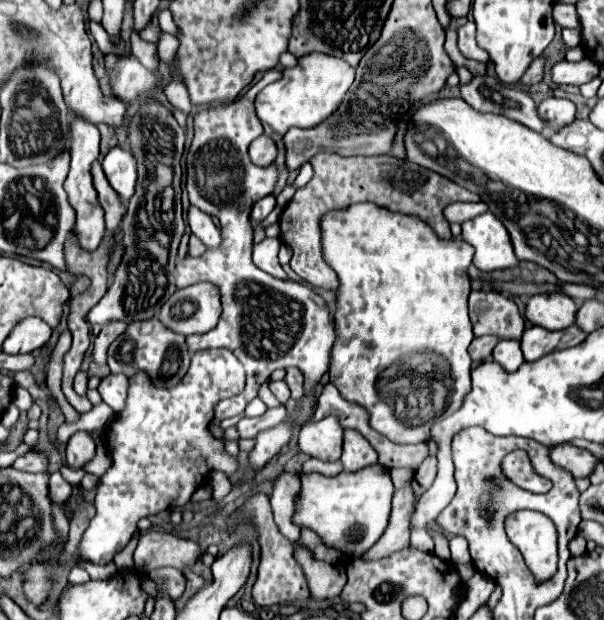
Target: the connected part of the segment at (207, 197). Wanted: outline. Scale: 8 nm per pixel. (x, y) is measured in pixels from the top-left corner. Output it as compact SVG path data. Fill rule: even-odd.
M268 70L244 96L240 96L234 102L222 104L222 106L210 106L206 110L200 110L194 116L194 138L192 138L192 146L188 150L186 156L186 190L190 196L190 204L198 206L204 212L212 212L214 216L218 216L220 220L220 232L222 232L222 244L218 248L208 248L202 256L198 258L184 258L176 262L176 286L178 288L186 288L188 284L196 284L196 282L212 282L220 288L220 298L222 298L222 320L208 330L206 334L190 334L186 338L188 342L188 350L194 354L198 350L204 348L228 348L234 352L234 356L242 362L242 366L246 368L246 388L242 394L222 400L216 406L216 414L214 420L224 420L236 414L242 414L246 404L258 396L258 388L264 382L264 378L268 378L276 368L288 368L288 366L296 366L304 372L306 376L306 396L302 400L302 404L298 406L300 412L300 424L310 420L312 414L312 406L314 400L310 398L312 386L316 382L320 382L320 378L328 372L330 366L330 348L334 344L334 324L330 320L328 308L326 304L316 306L314 304L314 292L308 288L302 288L300 282L294 280L276 280L270 274L262 272L260 268L254 266L252 262L252 224L250 224L250 210L254 206L254 202L258 202L260 198L268 196L274 192L274 186L278 182L278 170L274 164L266 166L266 168L258 168L256 164L252 164L250 156L248 156L248 148L250 143L264 132L262 122L258 120L256 112L254 112L254 98L256 94L270 82L280 78L280 70Z

